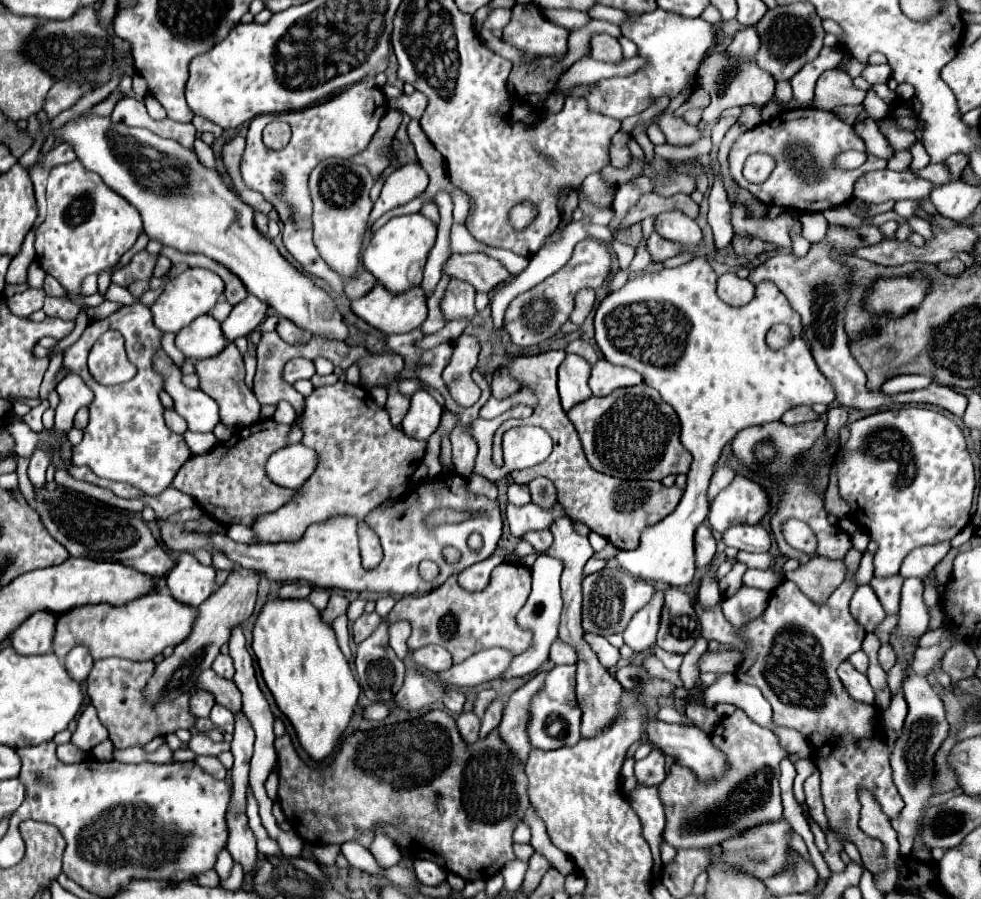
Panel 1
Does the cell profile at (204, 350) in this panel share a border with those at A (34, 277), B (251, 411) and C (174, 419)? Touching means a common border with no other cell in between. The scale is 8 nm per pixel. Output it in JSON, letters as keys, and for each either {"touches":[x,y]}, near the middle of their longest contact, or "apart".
{"A":"apart","B":{"touches":[214,354]},"C":"apart"}

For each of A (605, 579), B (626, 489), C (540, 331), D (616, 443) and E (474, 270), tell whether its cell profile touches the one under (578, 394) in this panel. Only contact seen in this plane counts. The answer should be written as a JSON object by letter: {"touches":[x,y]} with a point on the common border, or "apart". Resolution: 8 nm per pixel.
{"A":"apart","B":{"touches":[557,387]},"C":"apart","D":{"touches":[580,402]},"E":"apart"}

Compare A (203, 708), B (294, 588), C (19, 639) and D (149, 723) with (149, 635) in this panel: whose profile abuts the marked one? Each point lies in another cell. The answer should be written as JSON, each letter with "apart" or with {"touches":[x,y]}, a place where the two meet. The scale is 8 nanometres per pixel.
{"A":"apart","B":"apart","C":{"touches":[53,634]},"D":{"touches":[123,658]}}

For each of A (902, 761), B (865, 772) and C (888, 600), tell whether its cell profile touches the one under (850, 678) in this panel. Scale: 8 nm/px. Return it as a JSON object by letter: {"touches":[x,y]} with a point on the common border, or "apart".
{"A":"apart","B":{"touches":[838,676]},"C":"apart"}

